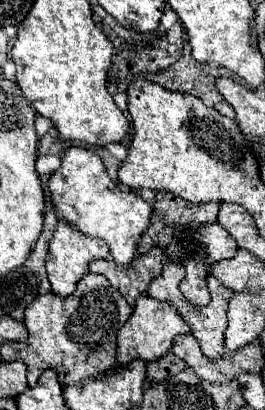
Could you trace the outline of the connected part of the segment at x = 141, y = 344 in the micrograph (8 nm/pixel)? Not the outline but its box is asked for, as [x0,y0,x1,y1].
[116,296,190,366]

